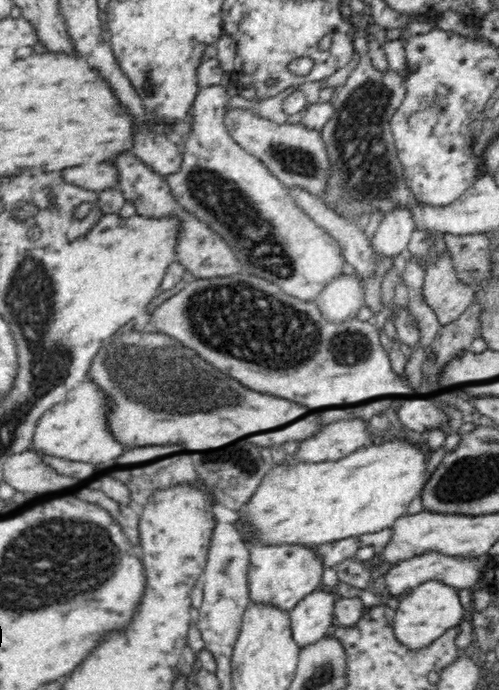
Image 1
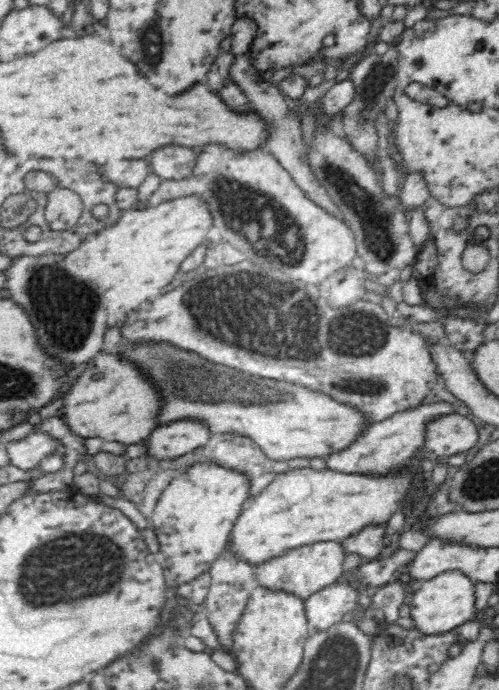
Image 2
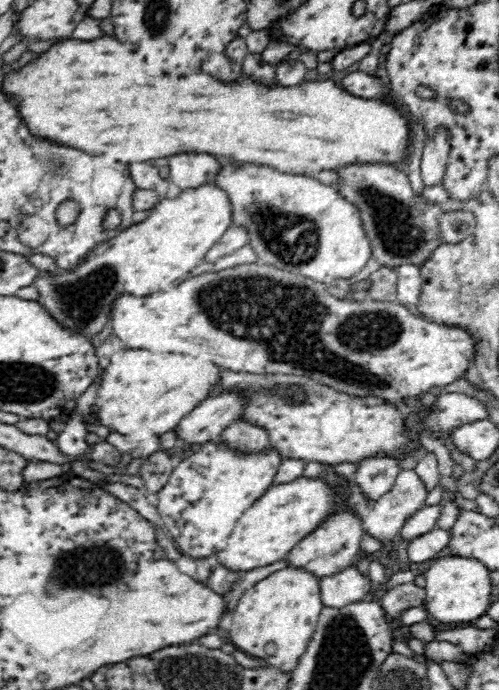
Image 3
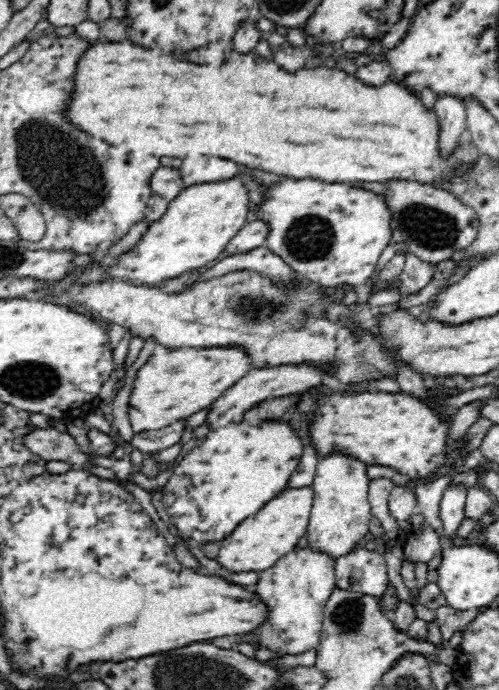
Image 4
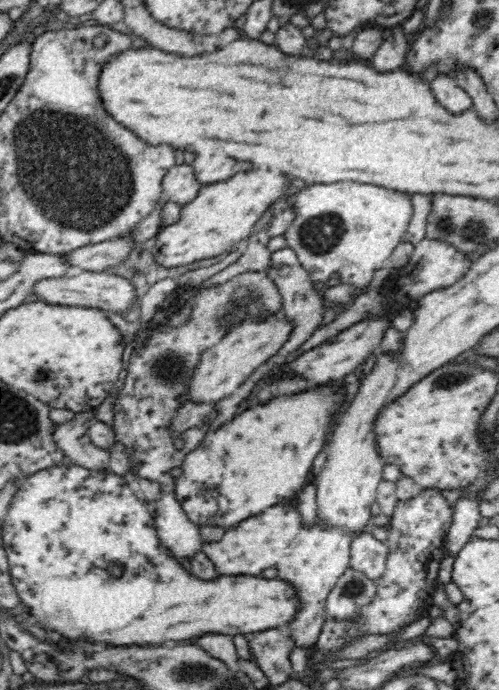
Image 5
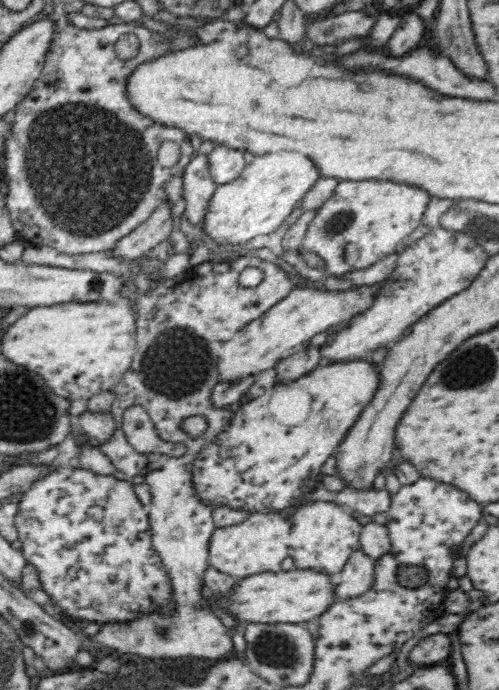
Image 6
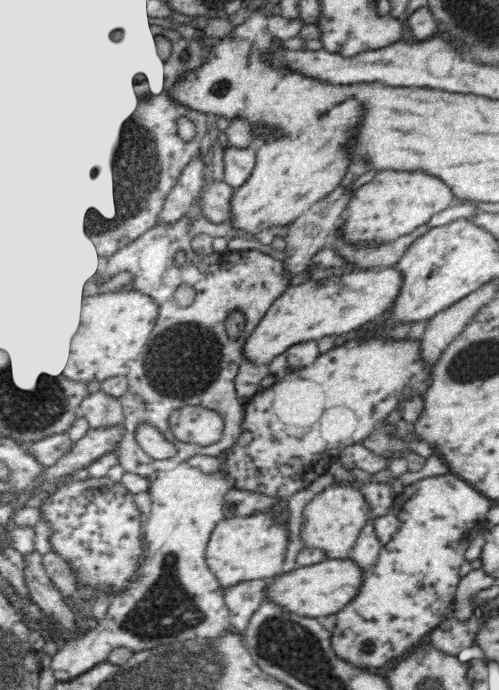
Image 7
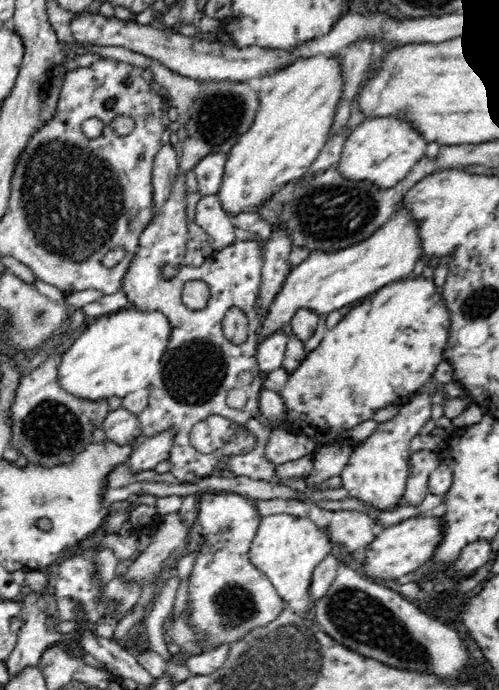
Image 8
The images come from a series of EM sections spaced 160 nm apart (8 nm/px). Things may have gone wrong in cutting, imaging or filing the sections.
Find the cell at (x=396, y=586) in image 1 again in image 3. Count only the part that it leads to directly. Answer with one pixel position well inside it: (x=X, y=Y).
(x=475, y=536)

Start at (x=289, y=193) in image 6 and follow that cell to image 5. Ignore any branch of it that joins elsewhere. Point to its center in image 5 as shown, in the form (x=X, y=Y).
(x=219, y=218)

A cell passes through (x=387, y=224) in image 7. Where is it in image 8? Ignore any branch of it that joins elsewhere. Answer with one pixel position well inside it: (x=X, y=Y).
(x=382, y=151)

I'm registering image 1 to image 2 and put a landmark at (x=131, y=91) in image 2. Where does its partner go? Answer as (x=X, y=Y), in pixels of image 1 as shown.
(x=132, y=96)

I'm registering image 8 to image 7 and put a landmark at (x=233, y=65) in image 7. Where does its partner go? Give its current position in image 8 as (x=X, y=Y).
(x=168, y=76)

